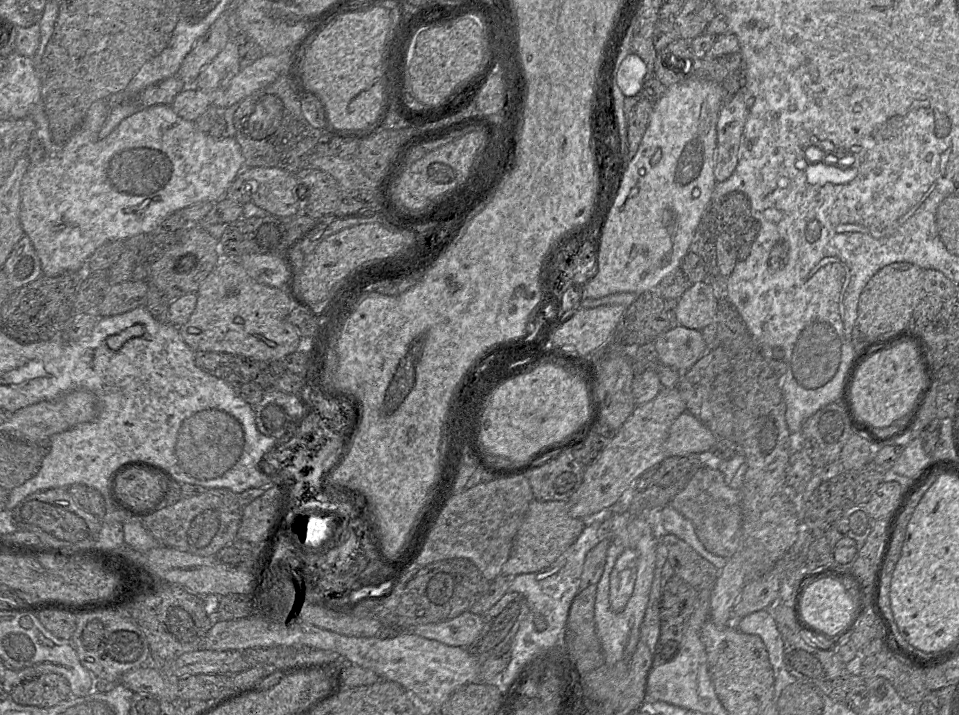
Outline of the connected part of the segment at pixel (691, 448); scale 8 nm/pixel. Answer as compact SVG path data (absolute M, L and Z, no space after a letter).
M685 411L673 422L665 442L667 456L710 456L718 437L694 415Z

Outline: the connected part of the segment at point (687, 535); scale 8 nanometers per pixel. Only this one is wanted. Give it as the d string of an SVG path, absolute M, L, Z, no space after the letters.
M670 505L662 509L662 525L666 533L685 541L719 570L726 565L728 559L710 553L698 538L693 523Z

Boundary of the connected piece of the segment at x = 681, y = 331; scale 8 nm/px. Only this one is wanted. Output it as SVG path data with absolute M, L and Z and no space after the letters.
M674 324L655 341L658 361L683 373L708 351L701 330Z

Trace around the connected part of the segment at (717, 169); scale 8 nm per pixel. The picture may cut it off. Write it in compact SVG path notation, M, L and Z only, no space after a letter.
M741 88L720 109L716 125L714 176L716 182L731 176L739 159L739 147L744 125L748 117L748 107Z

